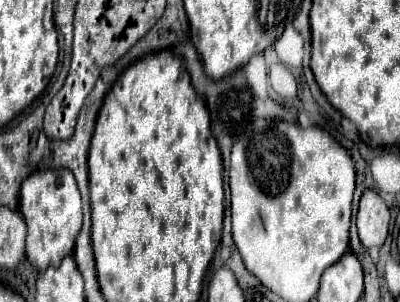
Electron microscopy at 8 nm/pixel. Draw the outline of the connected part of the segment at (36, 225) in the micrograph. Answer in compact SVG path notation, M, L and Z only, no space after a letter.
M60 168L58 172L34 172L28 176L20 190L20 212L28 226L26 256L40 272L60 264L60 260L74 250L74 240L82 226L82 200L68 168Z

